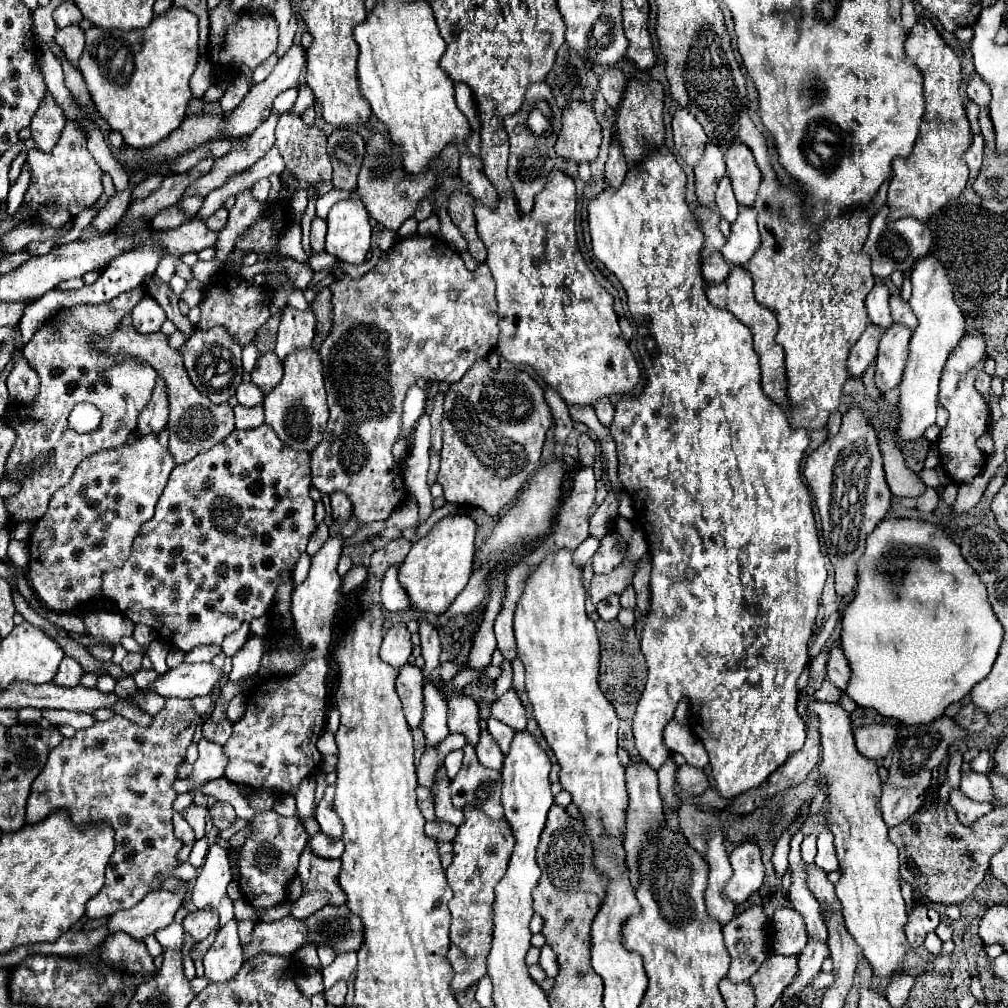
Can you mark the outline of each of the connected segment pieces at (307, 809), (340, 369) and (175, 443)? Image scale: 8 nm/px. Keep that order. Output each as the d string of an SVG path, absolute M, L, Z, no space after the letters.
M316 776L306 778L306 782L300 784L298 794L296 794L296 816L304 818L304 820L314 816L314 812L316 812L314 790L316 790Z
M420 234L408 236L408 238L400 238L388 252L384 252L378 260L378 264L366 272L362 278L350 278L346 274L338 274L334 278L334 282L330 284L332 290L332 330L328 334L328 338L322 342L318 354L322 358L324 364L324 382L326 382L326 392L328 392L328 408L330 408L330 420L328 426L324 430L324 438L322 442L314 448L312 452L312 486L320 492L320 494L334 494L334 492L344 492L350 502L352 502L352 516L358 520L358 526L370 526L372 522L378 520L388 520L388 516L408 498L406 486L404 486L404 478L402 478L402 464L398 460L394 460L392 456L392 446L394 442L400 438L402 434L402 402L404 396L408 392L408 388L412 384L416 384L418 378L424 378L428 382L458 382L472 366L476 360L486 358L498 342L498 314L496 314L496 298L494 298L494 280L490 276L490 270L486 264L478 264L478 268L474 272L466 270L462 258L458 252L454 252L442 238L438 242L436 236L426 234L424 238Z
M130 312L122 318L118 328L110 336L96 338L92 342L92 348L98 352L106 352L116 362L124 362L128 358L142 360L142 362L150 364L158 372L158 376L164 380L166 394L168 394L168 408L170 408L170 416L168 416L170 446L168 446L168 450L172 452L176 464L190 462L194 456L210 450L218 442L222 442L234 430L232 408L228 404L214 404L206 396L198 394L198 390L194 390L194 386L186 374L186 368L182 366L182 358L180 358L178 350L168 346L168 336L162 332L138 334L134 330Z

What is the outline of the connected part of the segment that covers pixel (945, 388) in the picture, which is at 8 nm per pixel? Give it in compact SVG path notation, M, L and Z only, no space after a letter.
M966 322L960 342L950 352L950 356L944 364L942 380L940 380L940 394L938 394L938 402L950 414L946 428L942 428L942 432L938 436L938 458L940 458L940 466L946 470L946 474L958 484L970 482L974 476L978 476L982 472L982 468L986 464L986 456L976 446L976 438L988 430L990 410L988 410L988 404L984 402L984 398L974 388L974 380L980 374L986 358L988 358L986 344L984 344L984 336L982 336L978 322L972 322L972 324Z

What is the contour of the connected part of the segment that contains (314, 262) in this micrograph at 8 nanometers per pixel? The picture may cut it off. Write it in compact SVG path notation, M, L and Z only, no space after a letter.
M308 252L308 262L310 262L310 266L318 272L320 268L326 268L326 266L334 266L336 264L336 258L332 256L332 254L328 254L328 252Z

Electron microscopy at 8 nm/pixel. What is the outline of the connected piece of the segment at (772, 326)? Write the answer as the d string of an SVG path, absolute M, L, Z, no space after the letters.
M734 266L730 270L730 276L726 278L726 282L718 282L718 284L706 284L706 296L708 300L718 306L718 308L726 308L730 310L742 324L746 324L754 336L754 352L760 358L760 370L762 370L762 390L764 394L776 402L778 406L786 408L788 406L788 398L786 398L786 372L784 372L784 350L782 346L776 344L774 336L778 332L778 322L774 318L774 314L756 302L754 298L754 286L752 286L752 278L750 272L742 266Z

